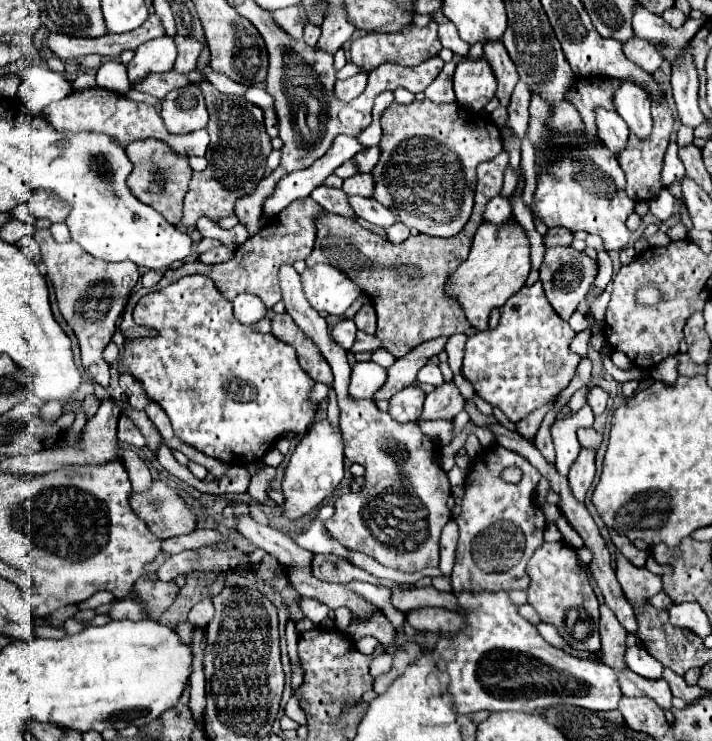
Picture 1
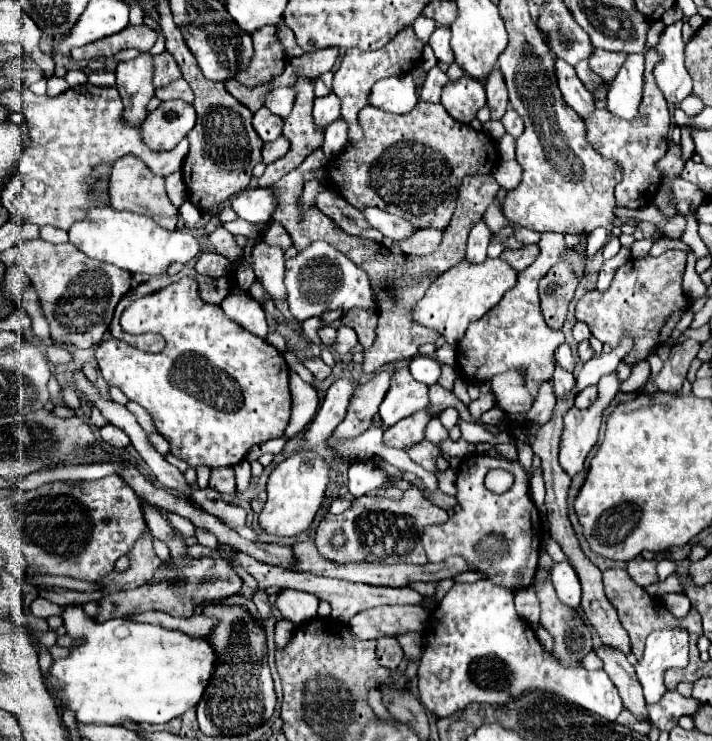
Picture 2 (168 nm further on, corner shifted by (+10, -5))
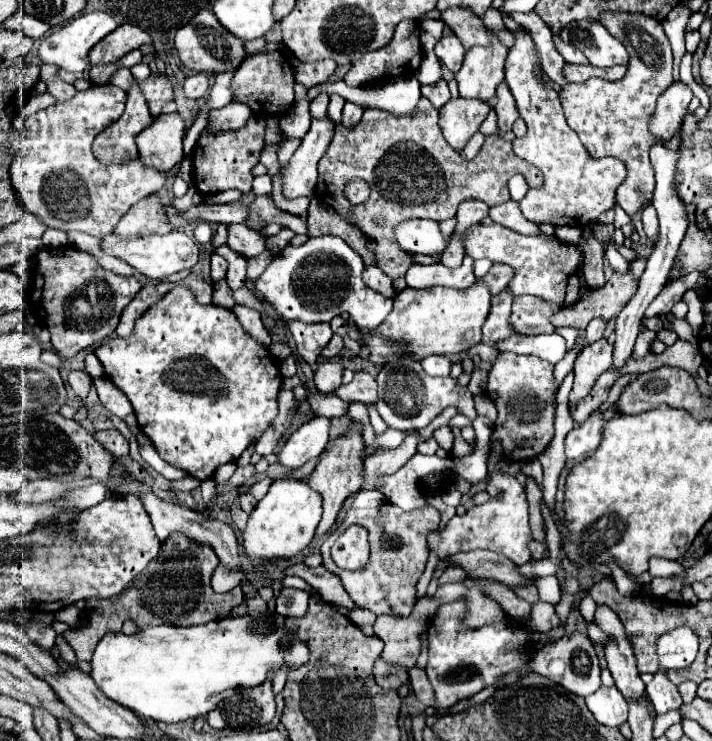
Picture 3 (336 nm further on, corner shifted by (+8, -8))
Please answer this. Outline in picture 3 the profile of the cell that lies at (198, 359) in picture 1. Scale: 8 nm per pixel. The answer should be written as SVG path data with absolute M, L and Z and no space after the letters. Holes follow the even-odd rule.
M174 287L152 305L136 321L130 337L110 339L94 353L104 367L104 377L132 401L138 425L160 457L200 481L212 477L220 465L234 463L250 445L250 439L260 439L278 413L276 397L282 385L278 361L242 329L230 309L200 305L184 287Z

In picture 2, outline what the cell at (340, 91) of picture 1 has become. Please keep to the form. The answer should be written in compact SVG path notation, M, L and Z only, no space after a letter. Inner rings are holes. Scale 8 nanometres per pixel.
M330 92L322 98L316 98L314 120L318 122L318 126L328 126L336 118L340 118L340 98L334 92Z

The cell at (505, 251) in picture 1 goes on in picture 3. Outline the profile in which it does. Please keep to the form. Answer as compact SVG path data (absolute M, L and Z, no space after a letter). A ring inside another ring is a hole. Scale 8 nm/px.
M482 279L464 291L452 287L406 287L400 295L396 295L394 309L384 323L370 333L362 333L362 345L370 349L370 361L378 365L402 355L414 355L416 361L422 361L428 355L458 355L460 351L468 351L480 343L480 329L488 317L490 299L492 295ZM400 341L404 341L404 345L398 345Z

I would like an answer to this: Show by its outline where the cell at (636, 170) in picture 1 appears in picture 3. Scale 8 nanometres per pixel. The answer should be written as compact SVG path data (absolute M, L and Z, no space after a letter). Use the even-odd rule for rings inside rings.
M604 13L600 23L606 25L608 33L612 33L616 39L624 41L624 45L628 49L630 65L628 65L626 77L622 81L616 82L590 78L584 83L566 85L558 95L560 95L560 103L562 103L562 109L564 109L566 121L578 133L580 141L586 145L586 151L592 157L606 157L606 155L616 157L626 165L628 175L616 191L616 201L628 215L632 215L632 213L636 213L638 209L642 209L644 205L650 203L652 191L654 191L654 169L652 169L650 159L648 159L648 149L656 139L650 137L650 133L648 133L648 117L652 117L652 109L656 107L656 99L660 97L660 93L664 93L672 85L672 49L670 49L670 41L668 41L660 21L656 21L648 15Z

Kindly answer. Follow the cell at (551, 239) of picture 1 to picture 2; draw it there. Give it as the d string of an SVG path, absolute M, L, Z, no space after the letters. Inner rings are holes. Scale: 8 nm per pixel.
M530 244L530 246L524 246L520 250L504 250L500 258L506 260L516 272L522 272L524 268L528 268L538 258L538 246Z

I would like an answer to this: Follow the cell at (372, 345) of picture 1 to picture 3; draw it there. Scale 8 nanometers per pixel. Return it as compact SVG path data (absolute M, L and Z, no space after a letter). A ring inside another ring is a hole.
M334 335L332 339L330 339L330 343L326 345L326 349L320 353L324 359L330 359L330 357L336 357L336 355L340 355L340 351L342 351L342 347L344 347L344 341L342 341L342 337L340 335Z

